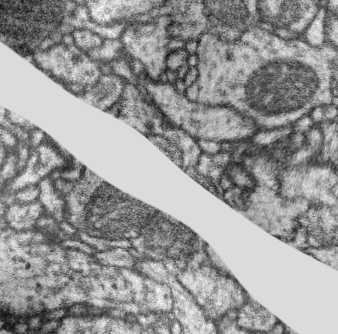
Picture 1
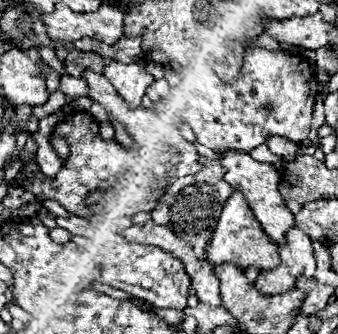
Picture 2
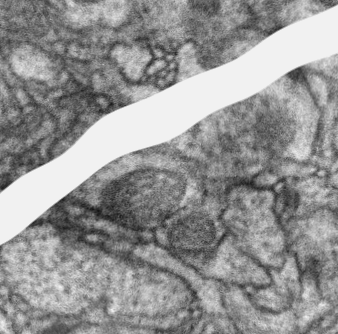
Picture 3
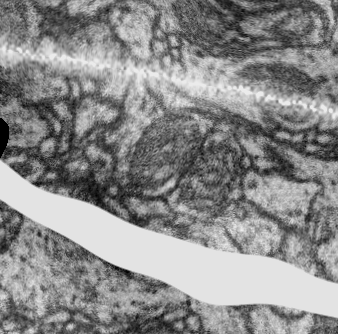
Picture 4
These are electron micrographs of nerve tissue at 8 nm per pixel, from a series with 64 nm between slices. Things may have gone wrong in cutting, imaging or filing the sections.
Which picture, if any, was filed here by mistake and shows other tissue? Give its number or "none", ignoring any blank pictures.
none

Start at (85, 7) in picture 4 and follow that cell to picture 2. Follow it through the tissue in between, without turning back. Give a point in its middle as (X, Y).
(67, 24)

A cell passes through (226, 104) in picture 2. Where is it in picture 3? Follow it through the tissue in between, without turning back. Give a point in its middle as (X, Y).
(274, 119)

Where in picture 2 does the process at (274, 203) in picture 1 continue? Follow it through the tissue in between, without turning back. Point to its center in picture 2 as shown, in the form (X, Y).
(254, 180)

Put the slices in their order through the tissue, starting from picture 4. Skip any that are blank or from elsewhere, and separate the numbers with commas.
4, 1, 3, 2

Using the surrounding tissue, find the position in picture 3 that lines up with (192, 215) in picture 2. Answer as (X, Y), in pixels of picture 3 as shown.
(192, 247)

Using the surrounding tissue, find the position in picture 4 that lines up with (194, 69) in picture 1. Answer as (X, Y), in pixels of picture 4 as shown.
(176, 59)

